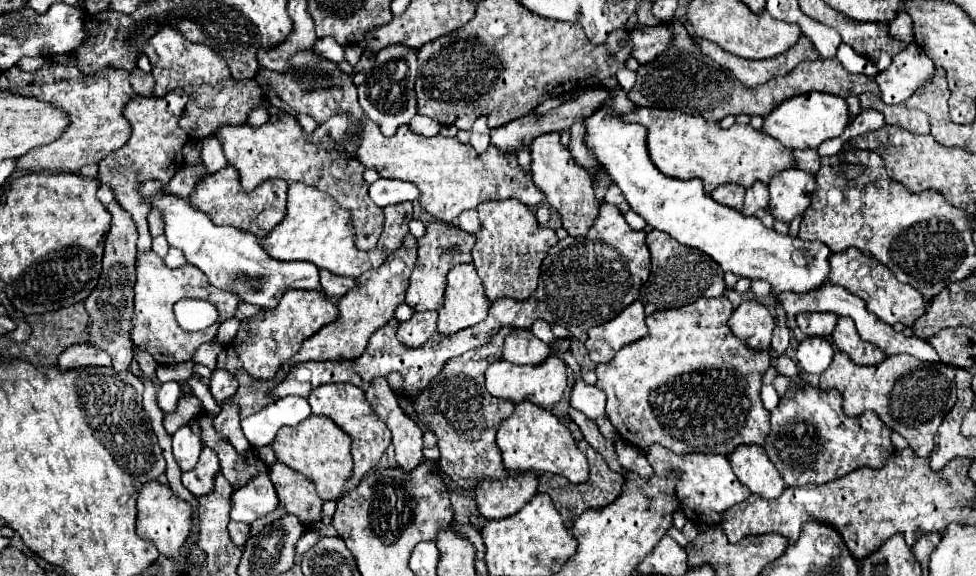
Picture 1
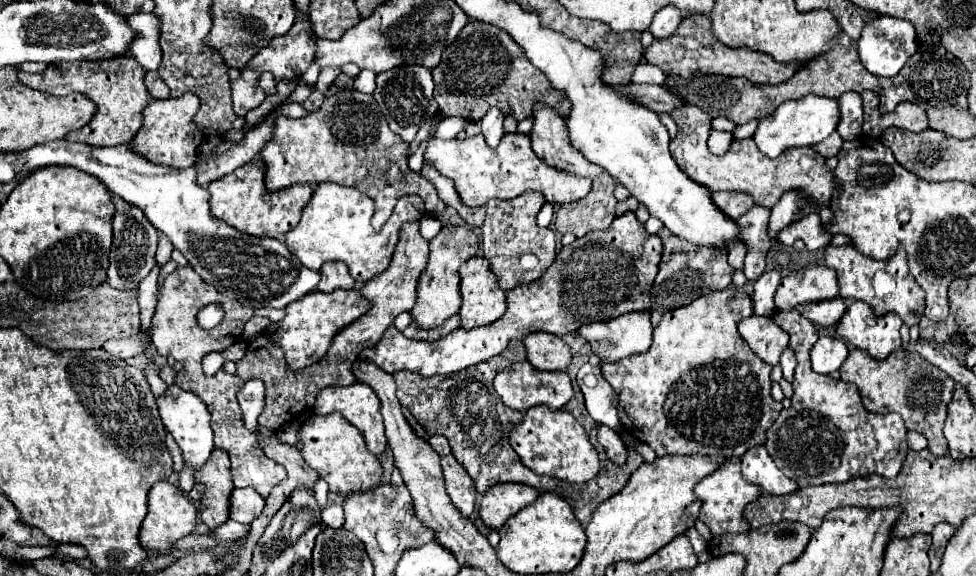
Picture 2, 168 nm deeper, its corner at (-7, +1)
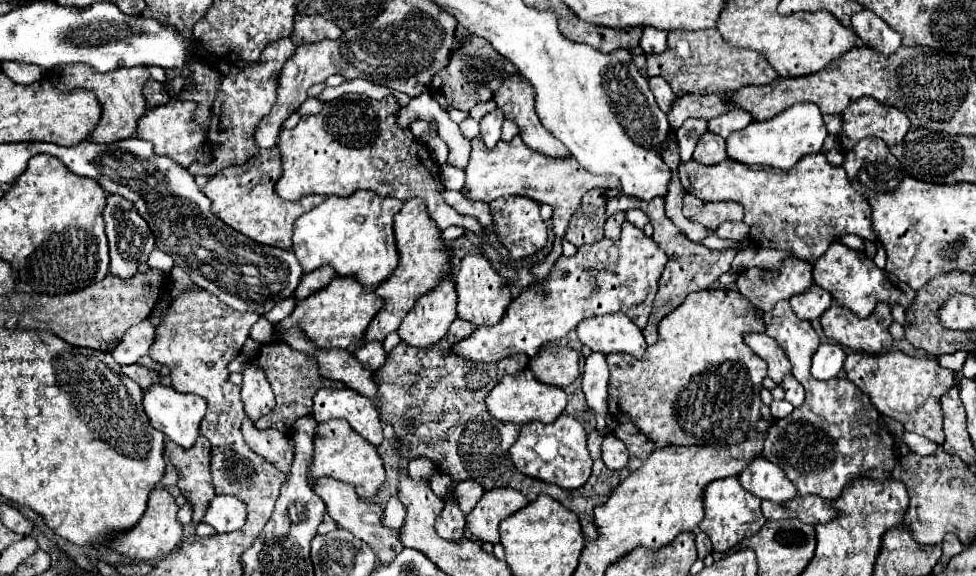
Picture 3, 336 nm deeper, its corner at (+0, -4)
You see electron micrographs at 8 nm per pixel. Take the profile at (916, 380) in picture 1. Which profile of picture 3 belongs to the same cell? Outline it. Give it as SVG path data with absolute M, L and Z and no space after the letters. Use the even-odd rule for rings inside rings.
M884 351L884 353L850 353L844 365L846 377L862 389L872 401L872 405L886 417L896 419L904 425L906 431L924 435L938 445L944 443L942 431L942 407L940 397L954 387L956 373L952 369L942 369L934 359L910 357L902 351Z

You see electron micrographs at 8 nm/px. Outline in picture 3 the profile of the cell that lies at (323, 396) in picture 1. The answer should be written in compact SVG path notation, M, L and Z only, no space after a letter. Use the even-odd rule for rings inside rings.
M320 389L314 395L314 419L346 419L352 429L372 445L382 443L382 421L374 403L354 389Z

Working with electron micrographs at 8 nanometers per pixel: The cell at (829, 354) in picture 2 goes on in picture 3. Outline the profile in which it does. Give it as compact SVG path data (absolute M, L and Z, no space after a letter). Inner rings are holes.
M824 343L812 359L812 375L816 379L834 379L844 367L846 353L838 343Z

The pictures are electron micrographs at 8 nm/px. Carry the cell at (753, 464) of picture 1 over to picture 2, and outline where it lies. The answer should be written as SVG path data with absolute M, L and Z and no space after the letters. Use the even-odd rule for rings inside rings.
M765 446L749 448L749 452L741 456L741 468L743 478L751 484L757 484L767 494L791 494L797 490L797 484L793 484L793 480L789 480L775 466Z

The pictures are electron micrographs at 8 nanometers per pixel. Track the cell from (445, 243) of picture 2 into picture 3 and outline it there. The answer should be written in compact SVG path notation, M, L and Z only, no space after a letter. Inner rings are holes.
M452 277L440 281L440 285L422 295L404 317L398 335L406 345L426 349L446 337L448 327L456 319L456 289Z

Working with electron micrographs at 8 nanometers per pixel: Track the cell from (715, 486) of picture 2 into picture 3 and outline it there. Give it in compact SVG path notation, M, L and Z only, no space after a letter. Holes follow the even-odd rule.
M726 477L726 479L718 479L712 481L706 487L704 493L704 507L706 507L706 517L702 519L702 523L698 525L700 531L704 531L712 545L714 551L728 551L732 549L736 543L740 543L742 539L758 533L758 529L766 523L762 511L760 511L760 499L756 495L750 495L736 477Z

